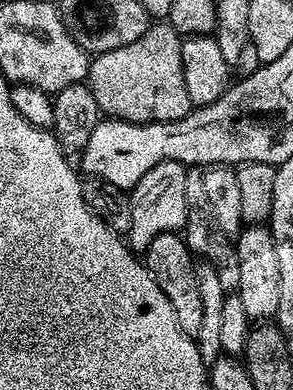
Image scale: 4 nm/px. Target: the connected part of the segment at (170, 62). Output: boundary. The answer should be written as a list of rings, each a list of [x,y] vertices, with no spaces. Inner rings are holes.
[[[166,21],[152,22],[130,45],[100,51],[90,60],[86,84],[104,116],[130,123],[164,123],[184,119],[192,110],[181,65],[183,39]]]

